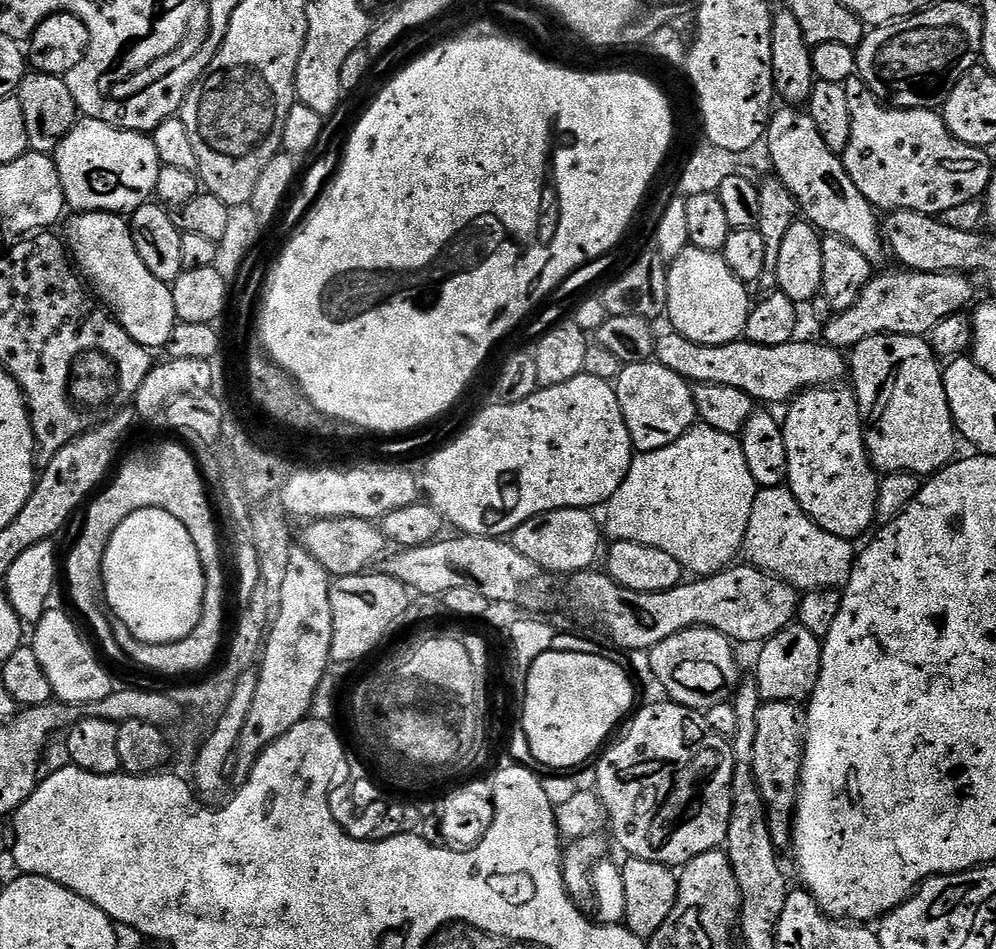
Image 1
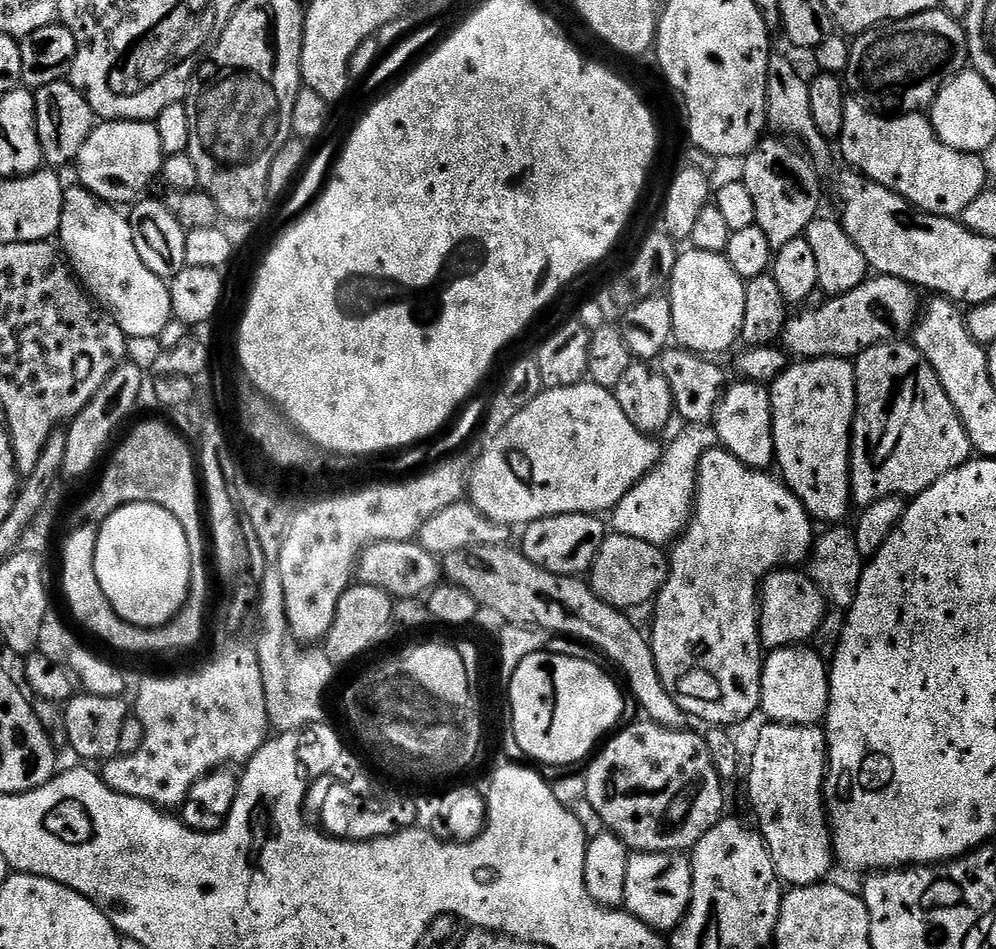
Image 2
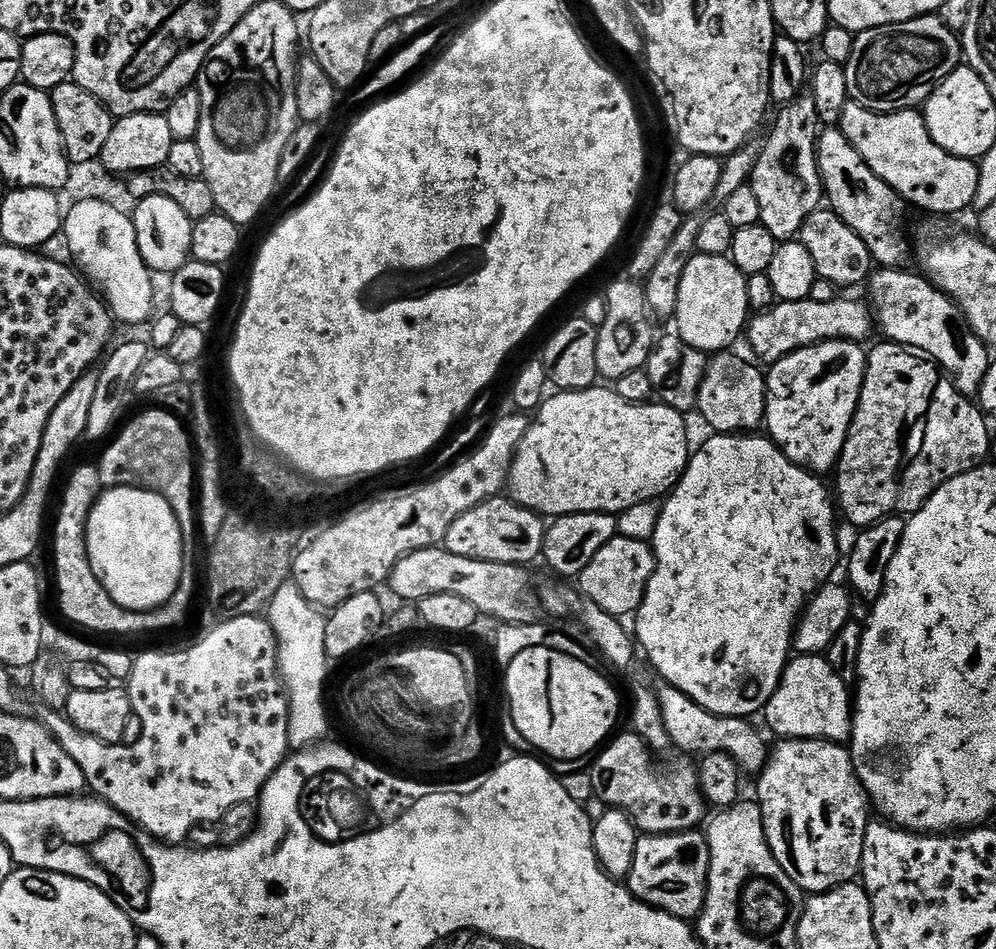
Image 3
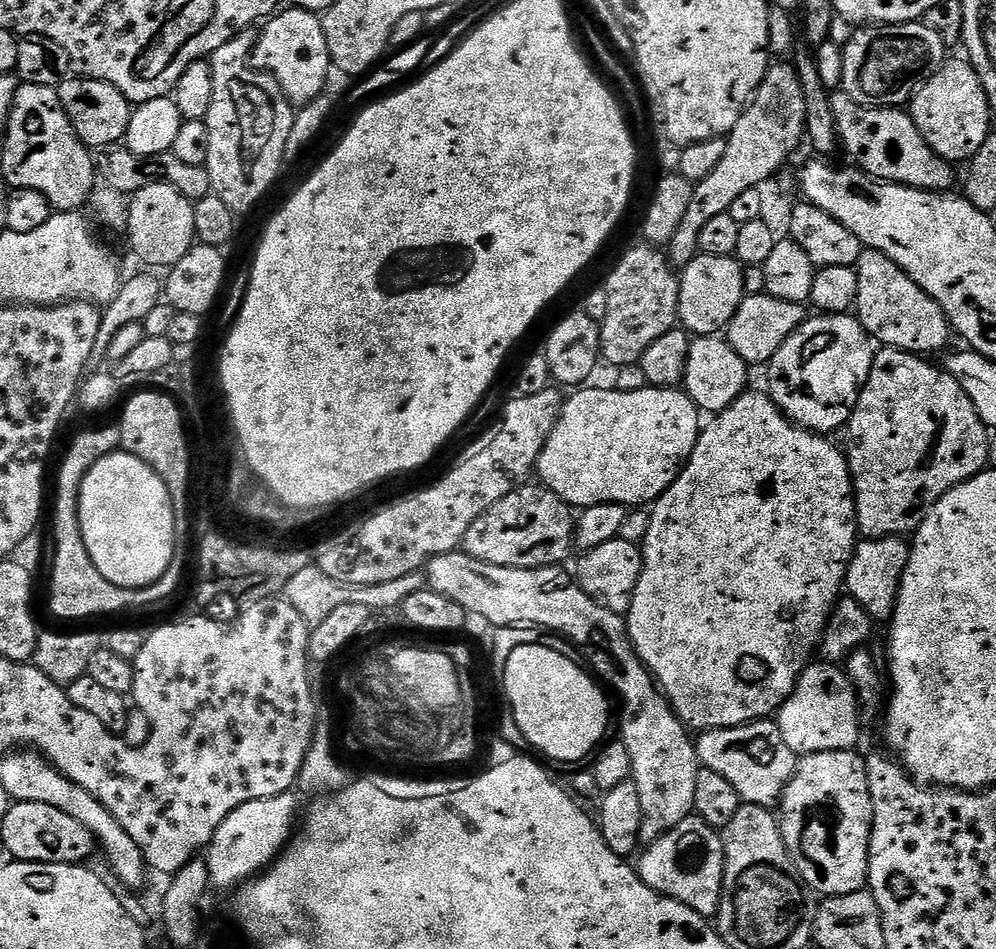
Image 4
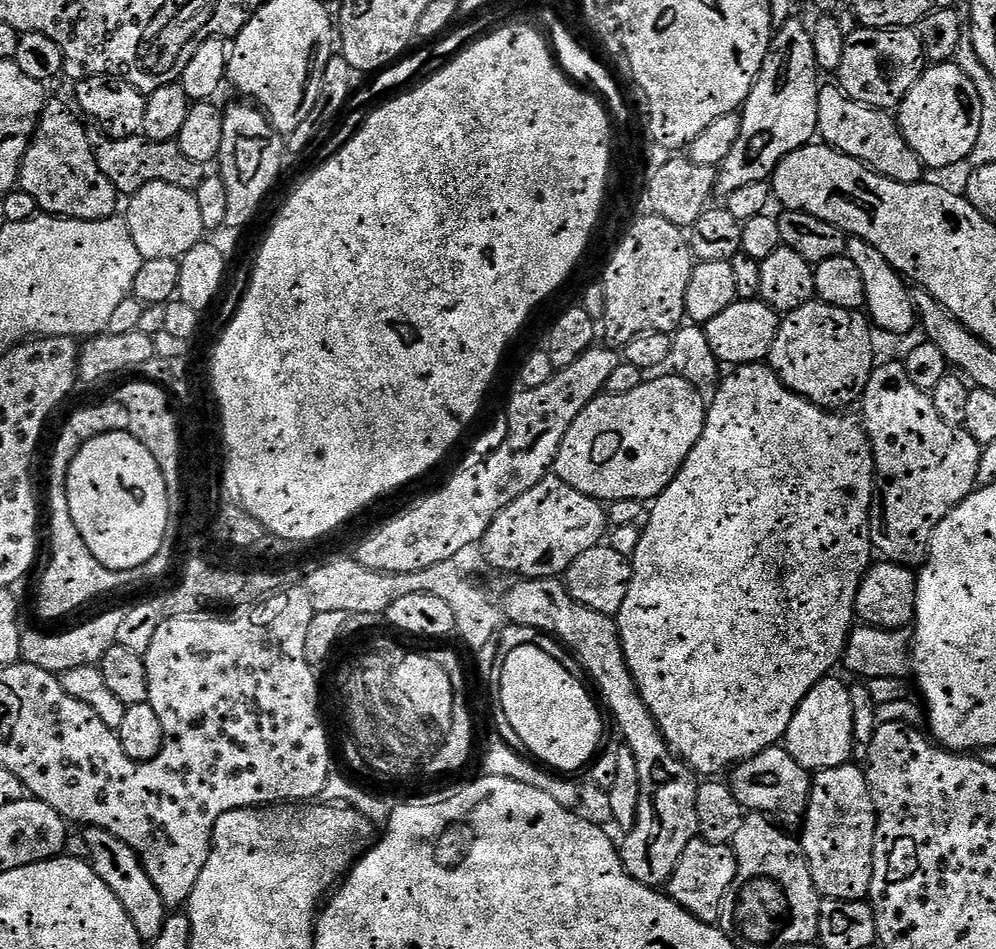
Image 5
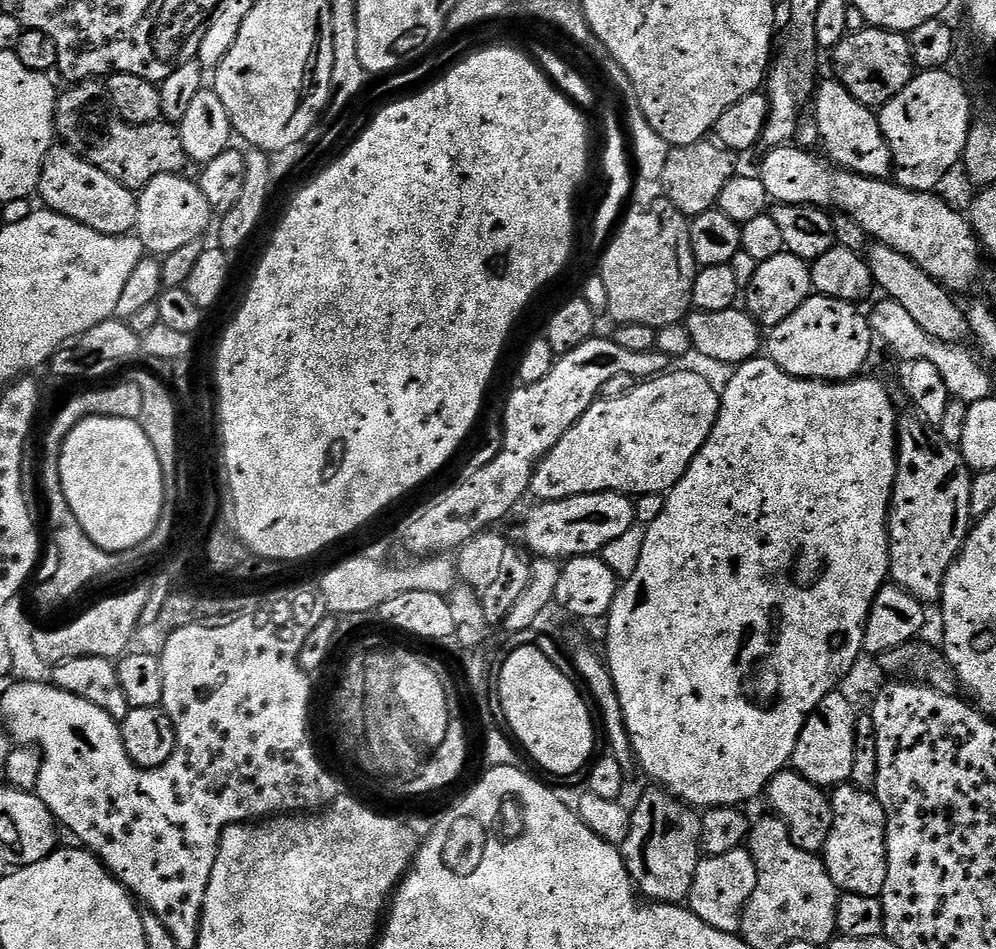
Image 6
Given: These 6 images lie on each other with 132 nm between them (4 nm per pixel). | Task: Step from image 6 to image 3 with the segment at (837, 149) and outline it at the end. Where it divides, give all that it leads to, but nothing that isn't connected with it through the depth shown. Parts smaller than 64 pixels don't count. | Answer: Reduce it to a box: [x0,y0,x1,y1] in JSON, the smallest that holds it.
[838,102,978,216]

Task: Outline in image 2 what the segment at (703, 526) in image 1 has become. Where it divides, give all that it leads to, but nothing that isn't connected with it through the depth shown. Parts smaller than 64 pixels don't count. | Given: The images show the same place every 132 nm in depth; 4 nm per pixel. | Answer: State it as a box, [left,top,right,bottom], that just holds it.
[610,424,718,546]

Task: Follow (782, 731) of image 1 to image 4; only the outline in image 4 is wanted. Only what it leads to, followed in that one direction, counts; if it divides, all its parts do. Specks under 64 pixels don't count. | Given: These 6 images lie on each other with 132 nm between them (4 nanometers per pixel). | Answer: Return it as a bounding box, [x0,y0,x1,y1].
[778,750,872,897]

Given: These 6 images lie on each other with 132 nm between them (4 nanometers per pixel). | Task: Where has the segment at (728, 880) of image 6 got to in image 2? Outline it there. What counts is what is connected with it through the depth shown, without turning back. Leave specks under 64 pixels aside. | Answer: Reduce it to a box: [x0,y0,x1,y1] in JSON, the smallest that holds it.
[623,852,694,933]

